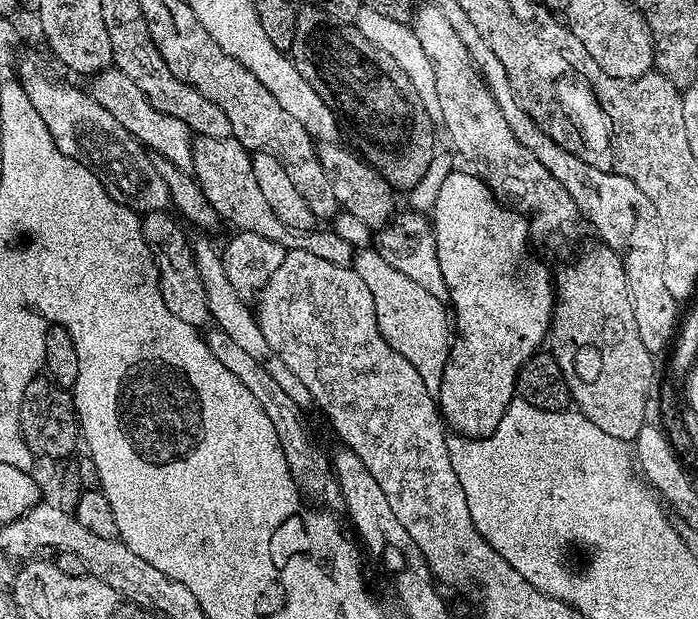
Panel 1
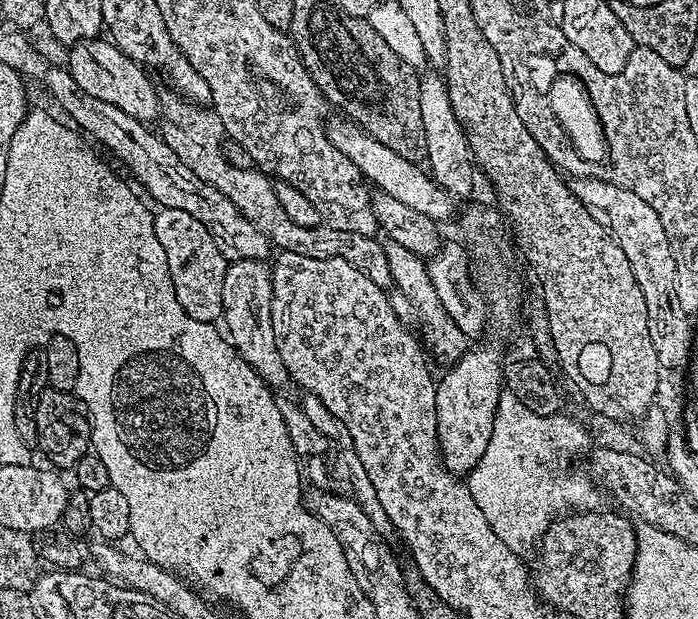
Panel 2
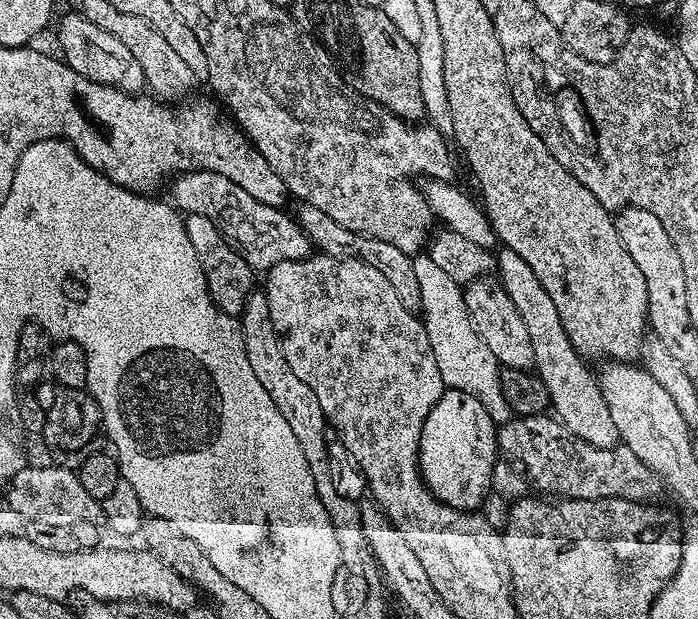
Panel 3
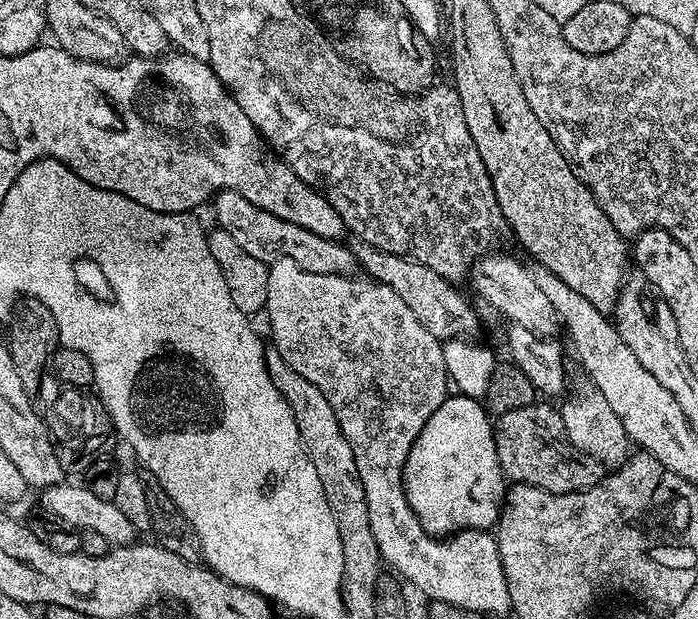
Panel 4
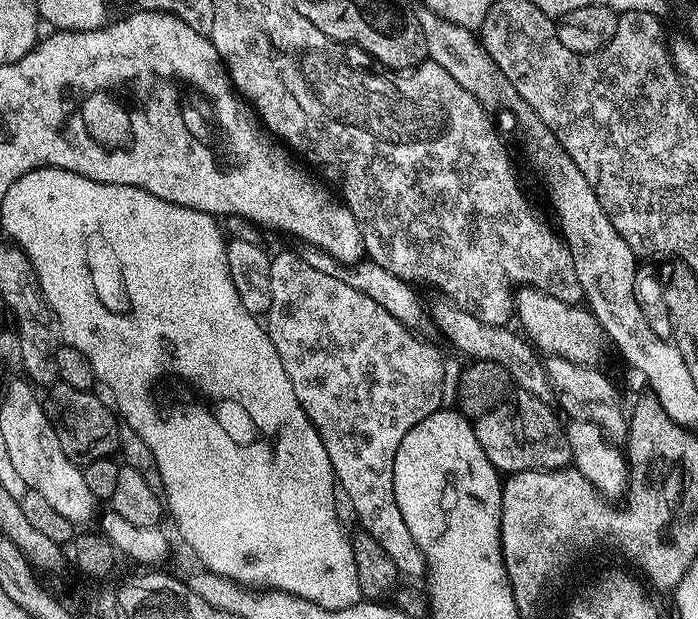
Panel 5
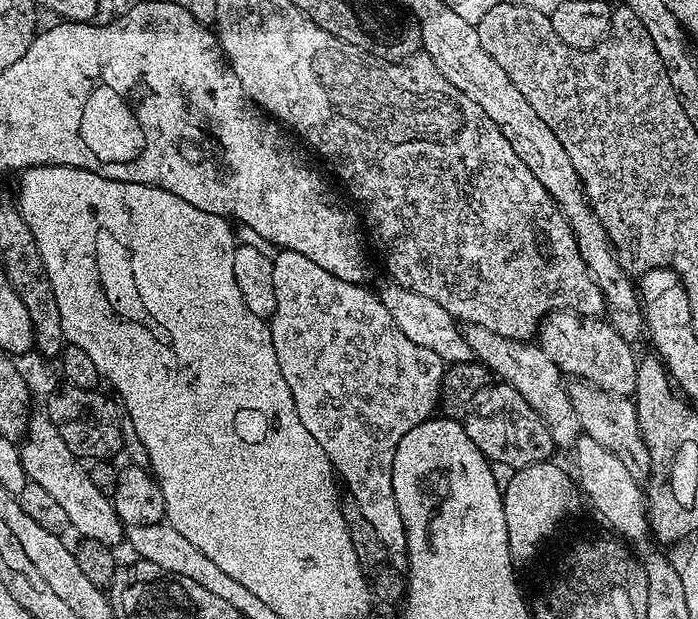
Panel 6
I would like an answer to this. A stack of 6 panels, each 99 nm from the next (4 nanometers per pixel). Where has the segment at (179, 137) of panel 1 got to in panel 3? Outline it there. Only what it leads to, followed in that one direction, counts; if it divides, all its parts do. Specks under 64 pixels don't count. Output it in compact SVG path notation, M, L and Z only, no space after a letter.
M68 10L60 20L56 36L60 39L59 55L76 71L81 81L92 80L93 85L105 84L129 94L139 93L145 87L144 71L142 66L138 66L134 54L130 54L130 50L122 46L114 34L106 34L102 26L94 26L94 22L80 15L79 11Z

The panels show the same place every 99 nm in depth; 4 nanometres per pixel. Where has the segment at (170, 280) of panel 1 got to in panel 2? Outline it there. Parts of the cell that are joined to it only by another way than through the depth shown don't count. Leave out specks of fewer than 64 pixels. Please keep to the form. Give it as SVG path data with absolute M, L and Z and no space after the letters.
M160 208L154 215L154 234L158 234L158 242L162 242L162 250L166 250L168 273L182 310L186 310L190 318L198 318L198 322L211 324L219 321L224 315L222 284L226 282L230 262L222 250L218 250L218 242L210 238L210 230L206 230L194 214L186 214L186 210Z

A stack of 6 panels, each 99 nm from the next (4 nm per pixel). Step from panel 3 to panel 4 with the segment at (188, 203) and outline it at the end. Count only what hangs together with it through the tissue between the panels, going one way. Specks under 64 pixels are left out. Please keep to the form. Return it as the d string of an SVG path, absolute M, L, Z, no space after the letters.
M217 192L210 207L216 215L215 223L218 227L226 230L226 234L230 234L230 238L234 238L234 242L238 242L238 246L242 246L242 250L254 258L265 262L290 258L290 262L298 262L298 266L302 266L302 270L310 270L310 274L348 276L357 271L356 255L347 243L310 234L310 230L294 226L294 222L286 222L286 218L278 218L254 206L254 202L250 202L250 198L242 198L242 194Z

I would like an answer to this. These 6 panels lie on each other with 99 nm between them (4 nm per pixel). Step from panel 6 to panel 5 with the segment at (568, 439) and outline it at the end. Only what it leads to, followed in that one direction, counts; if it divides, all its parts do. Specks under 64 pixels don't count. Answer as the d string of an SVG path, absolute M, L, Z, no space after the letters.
M439 298L432 305L428 304L426 308L427 315L432 316L432 324L461 352L462 355L468 356L469 361L474 360L493 360L498 362L512 376L512 383L517 389L532 392L541 398L549 395L548 376L544 373L541 359L536 358L537 353L534 351L531 343L519 331L511 327L501 326L498 324L487 324L474 314L462 310L455 302L447 298Z

